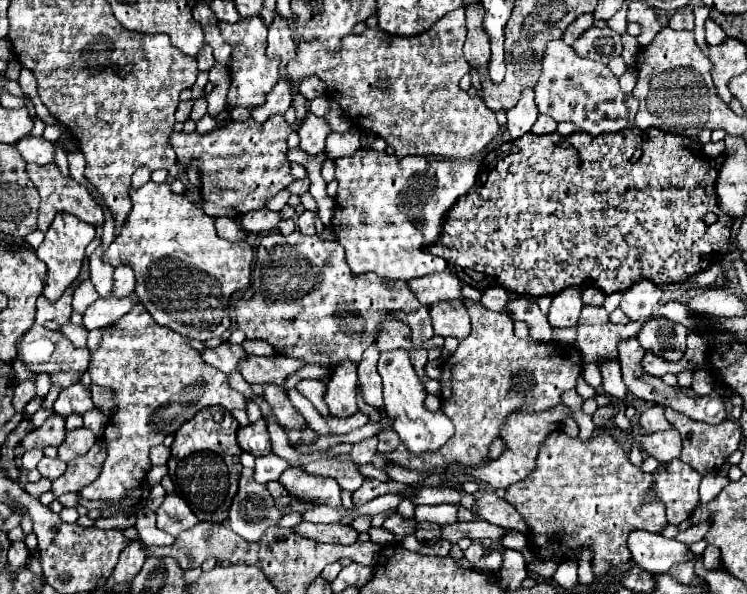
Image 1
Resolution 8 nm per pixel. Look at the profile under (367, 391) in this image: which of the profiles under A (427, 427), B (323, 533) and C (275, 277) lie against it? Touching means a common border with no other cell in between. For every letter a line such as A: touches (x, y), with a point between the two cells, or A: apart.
A: touches (380, 382)
B: apart
C: touches (363, 352)

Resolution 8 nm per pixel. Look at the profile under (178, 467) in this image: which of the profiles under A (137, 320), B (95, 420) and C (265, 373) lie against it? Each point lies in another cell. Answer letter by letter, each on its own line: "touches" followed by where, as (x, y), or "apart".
A: touches (191, 417)
B: apart
C: apart

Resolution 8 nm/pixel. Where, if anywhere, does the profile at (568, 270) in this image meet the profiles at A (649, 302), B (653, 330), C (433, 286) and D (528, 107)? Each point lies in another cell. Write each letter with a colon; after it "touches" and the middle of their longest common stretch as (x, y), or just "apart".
A: touches (641, 280)
B: apart
C: touches (456, 275)
D: touches (520, 136)

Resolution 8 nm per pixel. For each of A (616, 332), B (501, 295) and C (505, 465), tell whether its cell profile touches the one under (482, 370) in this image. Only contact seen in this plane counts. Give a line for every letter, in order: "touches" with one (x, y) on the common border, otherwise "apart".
A: touches (579, 353)
B: touches (491, 310)
C: touches (523, 412)

